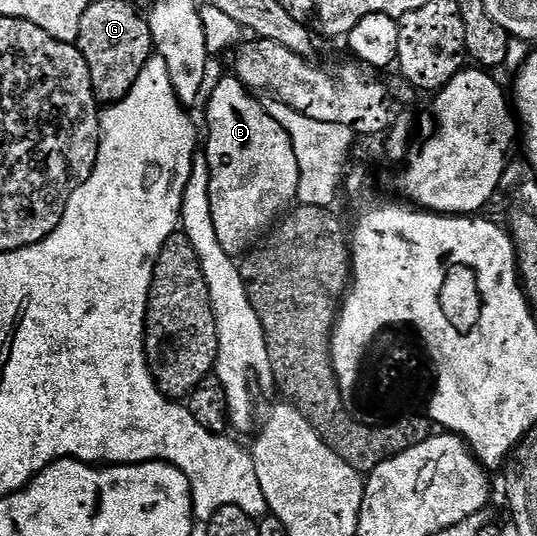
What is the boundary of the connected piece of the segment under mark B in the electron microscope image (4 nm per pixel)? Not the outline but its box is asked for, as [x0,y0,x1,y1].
[204,77,301,256]

